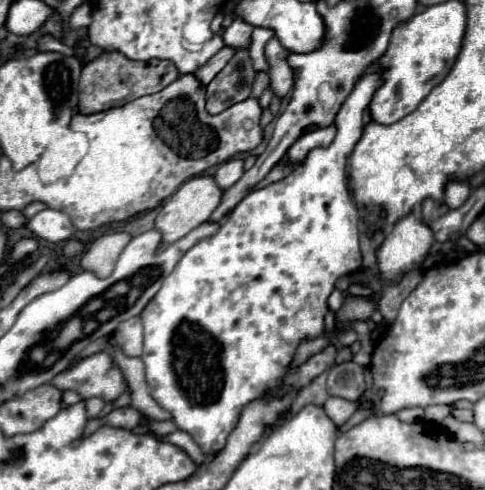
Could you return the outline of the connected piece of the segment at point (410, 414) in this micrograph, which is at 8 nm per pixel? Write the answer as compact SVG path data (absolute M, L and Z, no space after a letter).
M413 407L413 409L403 409L397 413L397 417L405 423L417 423L423 419L423 409L421 407Z

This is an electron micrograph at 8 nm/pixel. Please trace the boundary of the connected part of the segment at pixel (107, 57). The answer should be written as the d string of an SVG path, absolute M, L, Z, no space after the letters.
M105 51L97 59L89 61L81 71L79 83L79 109L83 113L105 111L107 107L123 105L131 99L151 95L167 87L171 81L179 77L177 67L167 59L151 59L151 61L131 61L119 51Z

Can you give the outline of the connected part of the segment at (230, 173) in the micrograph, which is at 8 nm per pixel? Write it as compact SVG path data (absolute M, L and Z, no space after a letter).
M229 159L229 161L225 161L225 163L221 163L219 165L219 169L215 171L215 181L217 181L217 185L221 187L221 189L229 189L229 187L233 187L239 179L241 179L241 175L243 175L243 159Z

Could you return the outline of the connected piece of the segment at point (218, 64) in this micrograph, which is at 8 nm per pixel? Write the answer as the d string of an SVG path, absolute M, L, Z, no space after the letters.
M223 47L207 65L203 65L195 75L199 77L199 81L203 83L203 85L209 85L211 83L211 79L231 61L231 57L235 55L235 51L237 49L233 49L233 47Z

